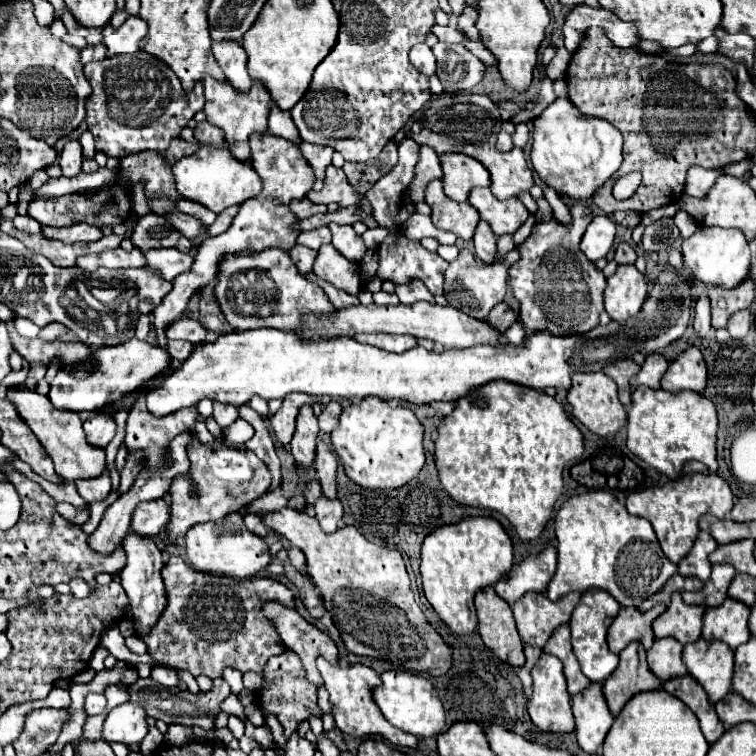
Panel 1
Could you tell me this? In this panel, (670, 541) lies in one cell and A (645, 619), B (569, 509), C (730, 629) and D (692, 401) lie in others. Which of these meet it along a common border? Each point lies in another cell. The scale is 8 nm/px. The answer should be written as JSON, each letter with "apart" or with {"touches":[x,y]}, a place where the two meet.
{"A":"apart","B":{"touches":[653,530]},"C":"apart","D":{"touches":[694,461]}}

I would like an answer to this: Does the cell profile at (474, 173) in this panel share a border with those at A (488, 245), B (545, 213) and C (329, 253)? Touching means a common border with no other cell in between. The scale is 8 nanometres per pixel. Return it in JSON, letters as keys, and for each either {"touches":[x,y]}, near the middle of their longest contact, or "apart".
{"A":"apart","B":"apart","C":"apart"}

